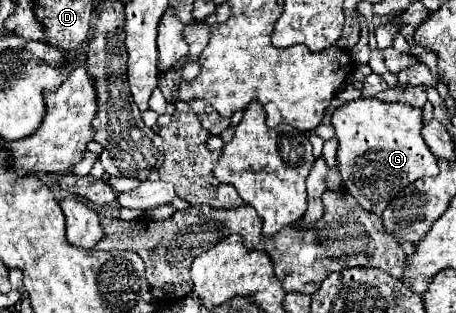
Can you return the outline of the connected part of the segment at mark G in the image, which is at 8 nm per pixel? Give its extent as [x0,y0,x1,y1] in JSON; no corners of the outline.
[331,98,439,214]

